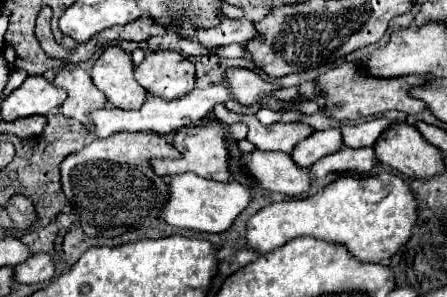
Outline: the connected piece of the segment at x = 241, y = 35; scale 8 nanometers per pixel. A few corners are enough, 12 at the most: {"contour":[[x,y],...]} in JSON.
{"contour":[[221,18],[213,28],[197,28],[195,36],[211,50],[255,38],[245,18]]}

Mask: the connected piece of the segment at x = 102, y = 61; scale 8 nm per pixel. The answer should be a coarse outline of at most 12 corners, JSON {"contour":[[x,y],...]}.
{"contour":[[109,46],[91,70],[115,108],[137,110],[147,92],[133,80],[133,60]]}

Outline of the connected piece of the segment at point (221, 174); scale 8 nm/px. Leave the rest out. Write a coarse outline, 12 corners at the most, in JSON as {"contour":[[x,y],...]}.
{"contour":[[217,120],[183,126],[177,160],[151,160],[157,176],[195,172],[227,182],[227,148]]}

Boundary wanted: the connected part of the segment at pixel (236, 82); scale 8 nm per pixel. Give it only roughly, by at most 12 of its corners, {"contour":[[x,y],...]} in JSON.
{"contour":[[243,68],[225,72],[233,100],[245,106],[257,104],[277,84]]}

